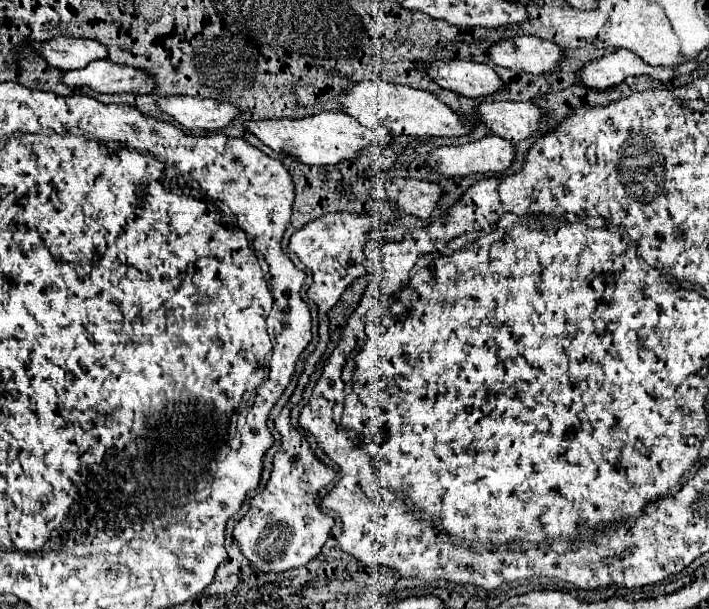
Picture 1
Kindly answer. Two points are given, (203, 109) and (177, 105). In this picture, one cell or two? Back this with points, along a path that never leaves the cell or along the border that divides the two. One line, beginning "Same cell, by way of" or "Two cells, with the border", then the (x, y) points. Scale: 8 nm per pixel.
Same cell, by way of (190, 109)

